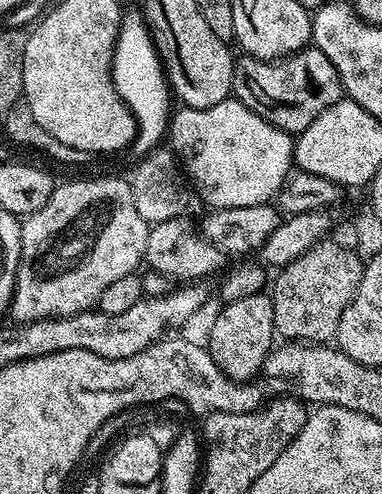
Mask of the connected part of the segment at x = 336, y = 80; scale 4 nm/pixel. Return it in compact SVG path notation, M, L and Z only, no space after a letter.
M306 47L300 53L291 57L282 57L275 61L261 61L258 57L242 56L239 61L239 77L245 80L249 93L253 96L252 104L258 110L263 111L264 116L272 125L285 130L290 135L300 135L304 129L311 127L327 107L331 107L337 101L342 100L341 77L337 74L337 68L323 55L323 51L316 47Z

